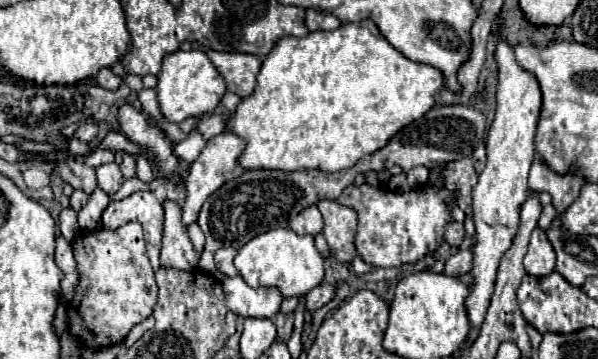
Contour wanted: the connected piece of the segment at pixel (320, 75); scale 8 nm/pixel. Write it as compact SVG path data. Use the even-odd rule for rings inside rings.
M360 20L360 22L348 22L342 24L336 30L330 32L310 32L304 38L296 38L296 36L286 36L282 40L278 40L278 44L272 48L272 52L266 56L266 60L262 62L262 68L258 72L256 78L256 88L254 94L240 100L236 112L230 116L228 122L228 130L238 134L240 138L246 140L246 150L240 158L240 164L246 170L256 170L256 168L264 168L264 170L284 170L284 172L294 172L294 170L322 170L322 172L338 172L338 170L346 170L350 166L354 166L354 162L358 162L360 158L364 158L366 154L372 154L374 150L380 150L382 146L386 146L386 142L398 134L398 130L410 126L412 122L420 120L434 104L436 104L436 94L442 90L444 86L444 76L438 68L428 66L428 64L420 64L420 62L412 62L408 60L404 54L400 54L382 34L380 30L374 26L372 20Z

